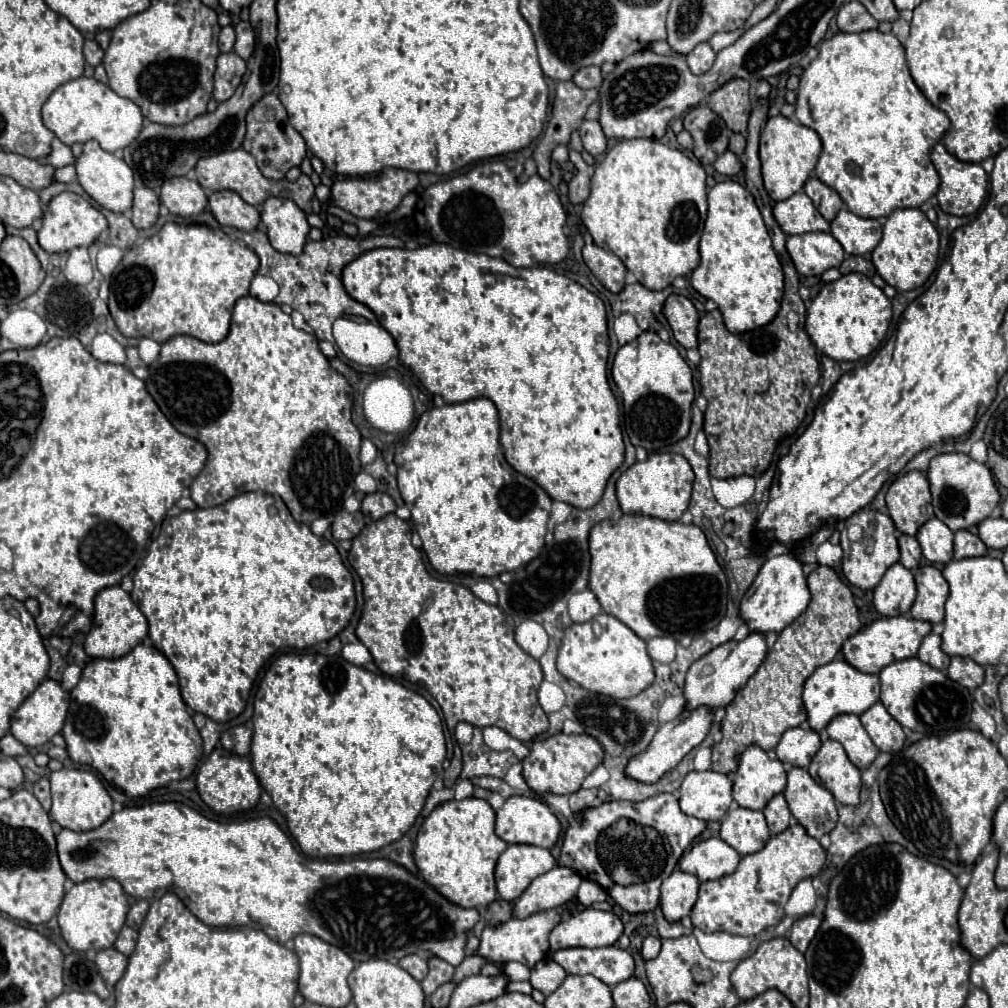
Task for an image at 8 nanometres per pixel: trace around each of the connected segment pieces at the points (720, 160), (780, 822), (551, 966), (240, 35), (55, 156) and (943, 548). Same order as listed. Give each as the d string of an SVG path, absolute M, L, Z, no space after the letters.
M727 150L727 152L723 152L723 154L717 156L713 168L719 174L723 174L723 176L737 176L743 170L743 164L741 164L741 160L731 150Z
M777 794L775 798L771 798L771 802L765 806L763 814L767 818L767 826L769 826L771 834L783 832L791 822L791 812L789 812L789 806L787 806L783 794Z
M543 958L531 968L529 982L535 990L549 996L551 992L555 992L559 988L559 984L565 980L565 976L567 976L565 970L553 958Z
M239 22L235 26L235 32L237 32L237 42L235 42L235 54L239 54L243 60L249 60L251 54L253 54L253 48L255 48L255 34L253 34L253 28L249 22Z
M55 138L51 142L51 152L45 156L45 164L53 166L53 168L61 168L61 166L67 166L67 164L73 164L71 148Z
M931 518L919 528L917 540L929 562L947 564L953 558L953 532L939 518Z

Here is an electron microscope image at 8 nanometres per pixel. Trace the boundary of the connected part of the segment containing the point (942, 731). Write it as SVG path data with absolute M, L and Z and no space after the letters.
M919 658L891 662L879 672L879 682L883 706L903 728L911 728L933 736L945 736L957 730L957 718L959 730L969 726L973 704L971 692L949 680L943 672L931 668L929 664L923 664Z

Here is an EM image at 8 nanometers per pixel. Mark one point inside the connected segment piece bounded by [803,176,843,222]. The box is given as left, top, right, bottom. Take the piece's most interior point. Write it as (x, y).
(827, 201)

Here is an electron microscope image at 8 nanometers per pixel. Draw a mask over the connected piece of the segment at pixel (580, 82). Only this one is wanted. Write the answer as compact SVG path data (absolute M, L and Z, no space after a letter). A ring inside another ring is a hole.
M599 66L581 68L579 72L575 72L573 82L579 88L599 88L599 84L601 84L601 70L599 70Z

